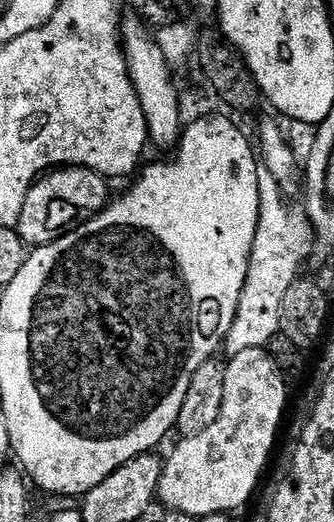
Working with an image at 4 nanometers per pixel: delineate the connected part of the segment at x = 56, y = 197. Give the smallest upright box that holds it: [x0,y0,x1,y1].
[18,167,109,245]

